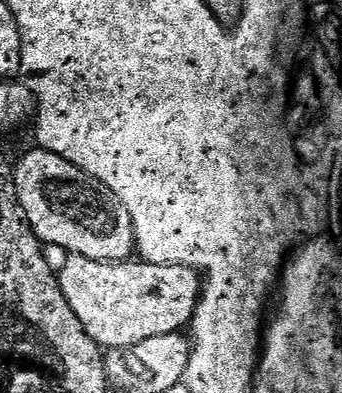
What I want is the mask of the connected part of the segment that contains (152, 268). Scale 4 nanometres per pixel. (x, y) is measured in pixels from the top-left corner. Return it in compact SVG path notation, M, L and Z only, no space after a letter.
M72 257L58 271L58 286L76 320L97 348L123 349L150 337L176 335L187 328L200 292L197 272L180 263L99 263Z

